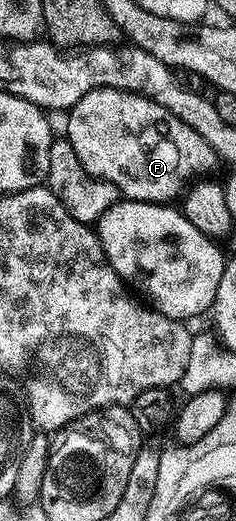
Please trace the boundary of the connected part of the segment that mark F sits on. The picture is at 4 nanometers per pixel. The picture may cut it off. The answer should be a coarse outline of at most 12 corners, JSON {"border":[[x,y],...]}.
{"border":[[96,89],[64,136],[131,201],[172,202],[219,165],[167,107]]}

